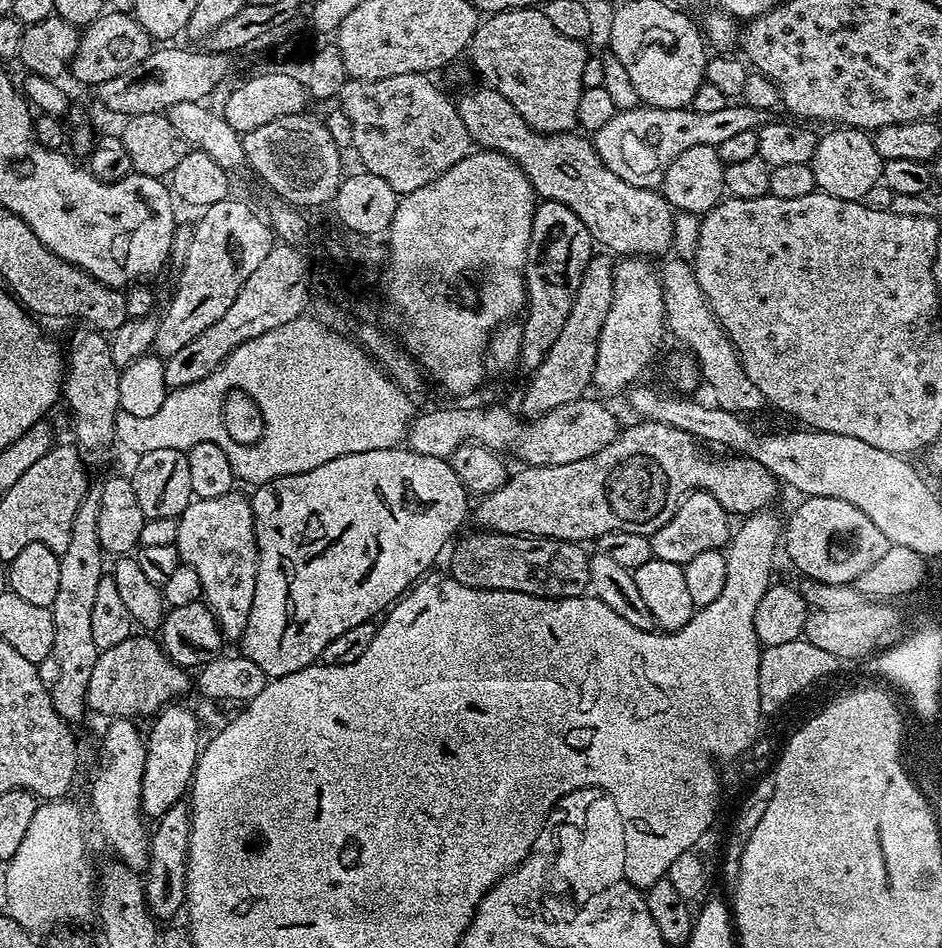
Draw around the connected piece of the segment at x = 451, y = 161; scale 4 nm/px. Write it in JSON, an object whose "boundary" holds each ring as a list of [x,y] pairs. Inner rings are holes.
{"boundary":[[[415,72],[414,74],[394,74],[394,78],[378,78],[377,80],[345,80],[338,97],[339,107],[350,118],[354,126],[352,148],[361,160],[363,171],[374,174],[390,186],[400,196],[410,194],[438,178],[450,166],[462,162],[474,145],[466,130],[466,122],[456,109],[456,100],[448,97],[438,85],[432,81],[431,75]]]}

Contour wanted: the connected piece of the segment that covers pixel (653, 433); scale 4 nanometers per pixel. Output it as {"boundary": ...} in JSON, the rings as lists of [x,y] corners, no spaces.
{"boundary":[[[641,419],[623,429],[598,454],[581,458],[579,462],[566,462],[566,466],[521,467],[521,472],[513,471],[507,482],[498,490],[488,493],[479,501],[480,509],[475,509],[474,520],[486,532],[501,532],[507,536],[543,536],[546,540],[570,540],[573,542],[595,541],[602,534],[614,530],[626,530],[626,534],[642,534],[652,537],[678,510],[678,506],[691,492],[697,490],[714,494],[718,502],[733,517],[747,518],[756,512],[765,511],[776,500],[782,490],[770,470],[749,460],[746,456],[735,455],[732,460],[719,460],[708,452],[703,452],[701,441],[689,433],[662,422]]]}

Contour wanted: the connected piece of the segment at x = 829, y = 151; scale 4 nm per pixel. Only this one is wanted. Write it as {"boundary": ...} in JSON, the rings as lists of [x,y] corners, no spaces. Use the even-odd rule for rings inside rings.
{"boundary":[[[836,126],[828,131],[832,132],[820,136],[811,163],[816,187],[834,198],[863,201],[864,195],[875,184],[881,183],[882,161],[878,150],[874,150],[872,137],[867,131],[859,128]]]}

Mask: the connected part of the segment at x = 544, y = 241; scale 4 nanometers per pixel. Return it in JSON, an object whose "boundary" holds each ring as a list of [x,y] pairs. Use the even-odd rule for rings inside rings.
{"boundary":[[[553,200],[537,203],[530,230],[528,260],[524,264],[526,315],[522,320],[524,337],[520,364],[528,370],[534,370],[544,361],[544,355],[550,346],[554,346],[558,334],[562,334],[562,326],[566,326],[566,318],[570,318],[570,310],[578,294],[582,270],[586,270],[593,254],[593,238],[586,226],[582,226],[582,218],[578,218],[570,206],[562,206],[562,202]]]}

